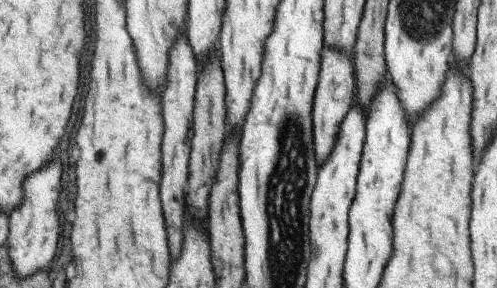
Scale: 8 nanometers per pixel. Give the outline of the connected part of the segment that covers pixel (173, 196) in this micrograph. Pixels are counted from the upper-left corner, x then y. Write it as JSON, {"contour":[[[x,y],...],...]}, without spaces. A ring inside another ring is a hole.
{"contour":[[[181,35],[169,51],[169,67],[167,67],[167,81],[161,93],[161,113],[163,113],[163,141],[161,141],[161,183],[159,183],[159,197],[163,207],[165,231],[167,231],[167,245],[169,255],[175,259],[179,255],[181,245],[181,227],[183,227],[183,189],[187,179],[187,157],[189,157],[189,141],[193,137],[191,129],[191,103],[195,91],[195,75],[197,67],[193,61],[193,53],[187,45],[185,35]]]}

